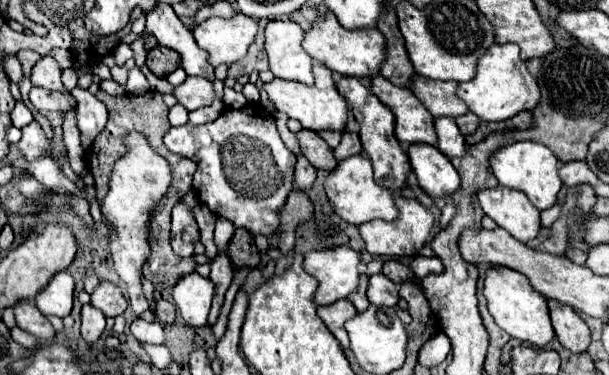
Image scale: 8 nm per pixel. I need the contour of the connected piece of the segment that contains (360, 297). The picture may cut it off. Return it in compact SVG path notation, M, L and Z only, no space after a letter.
M361 274L361 284L357 286L357 292L353 292L353 296L349 296L349 300L353 302L353 306L357 308L357 312L365 312L367 306L369 306L369 300L367 300L367 284L369 284L369 276L367 274Z

